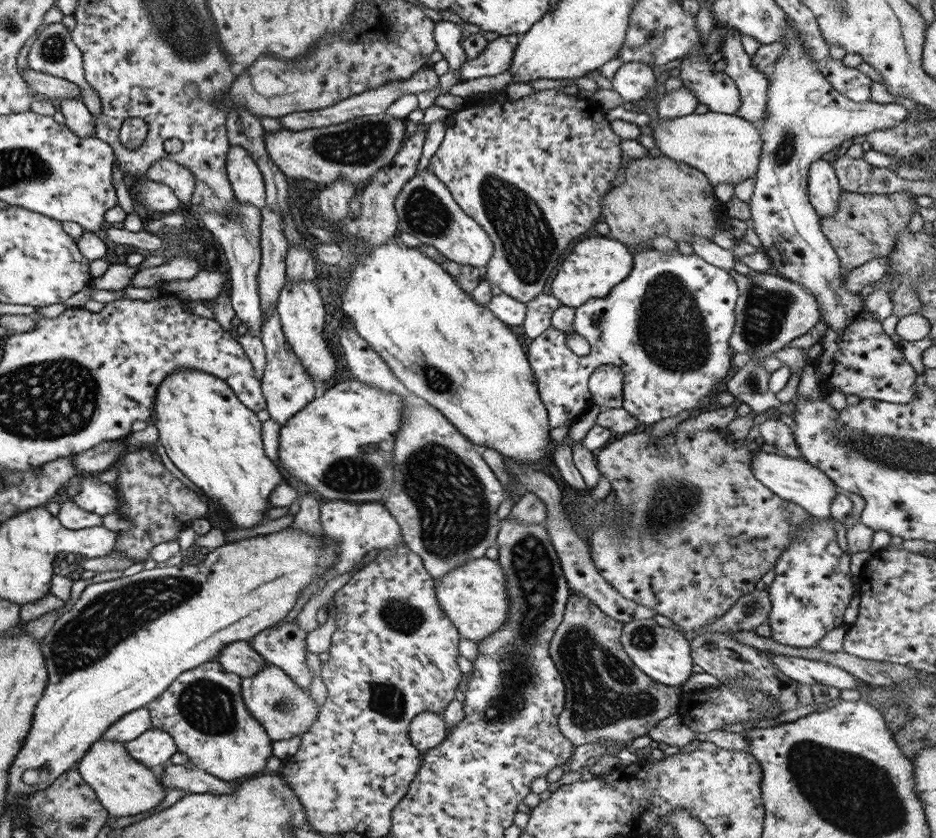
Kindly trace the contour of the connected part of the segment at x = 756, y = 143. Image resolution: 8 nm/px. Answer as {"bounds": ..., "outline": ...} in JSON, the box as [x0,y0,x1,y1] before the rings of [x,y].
{"bounds":[653,112,761,187],"outline":[[[719,112],[687,114],[669,120],[657,120],[653,124],[655,147],[671,160],[682,162],[701,172],[707,182],[715,187],[719,183],[739,184],[745,178],[755,178],[761,137],[756,124],[751,124],[738,115]]]}

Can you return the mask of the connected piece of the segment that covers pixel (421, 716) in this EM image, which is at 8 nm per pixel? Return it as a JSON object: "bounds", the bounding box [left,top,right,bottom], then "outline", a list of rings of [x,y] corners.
{"bounds":[408,712,447,752],"outline":[[[420,712],[408,726],[409,742],[423,752],[437,746],[446,736],[447,729],[442,716],[434,712]]]}

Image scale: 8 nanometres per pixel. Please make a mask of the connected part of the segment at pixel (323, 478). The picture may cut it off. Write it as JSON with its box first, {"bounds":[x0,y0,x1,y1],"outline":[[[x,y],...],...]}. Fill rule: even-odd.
{"bounds":[278,378,401,502],"outline":[[[355,378],[335,384],[280,426],[278,468],[285,479],[296,479],[324,500],[382,502],[392,485],[392,446],[401,411],[398,394],[369,387]]]}

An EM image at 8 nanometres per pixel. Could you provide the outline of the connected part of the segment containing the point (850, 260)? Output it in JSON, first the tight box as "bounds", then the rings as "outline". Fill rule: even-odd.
{"bounds":[819,190,918,274],"outline":[[[902,190],[893,194],[857,194],[851,191],[841,191],[838,198],[838,209],[831,216],[819,219],[820,231],[835,251],[843,274],[866,264],[873,259],[884,259],[895,244],[895,237],[911,218],[913,212],[918,212],[918,205],[909,203],[907,195]]]}

